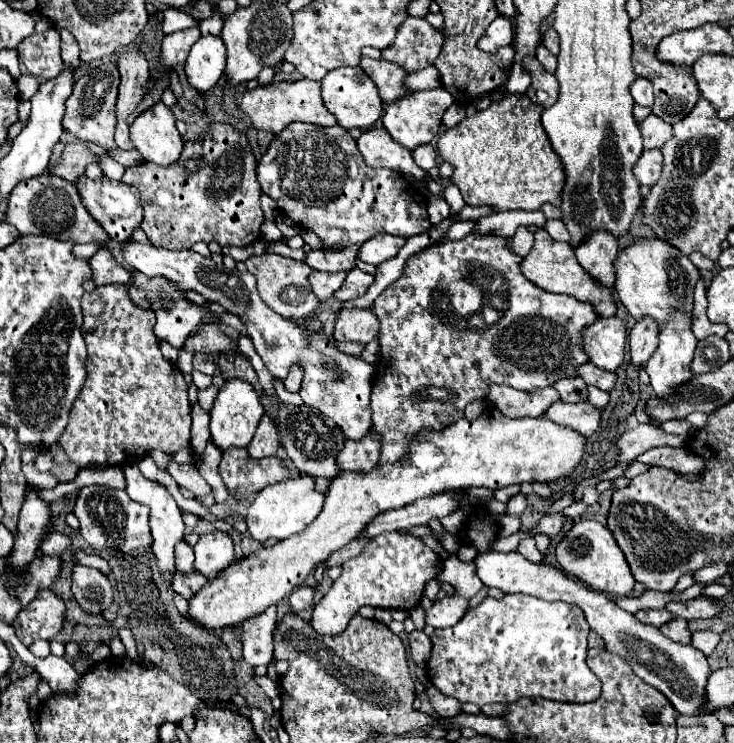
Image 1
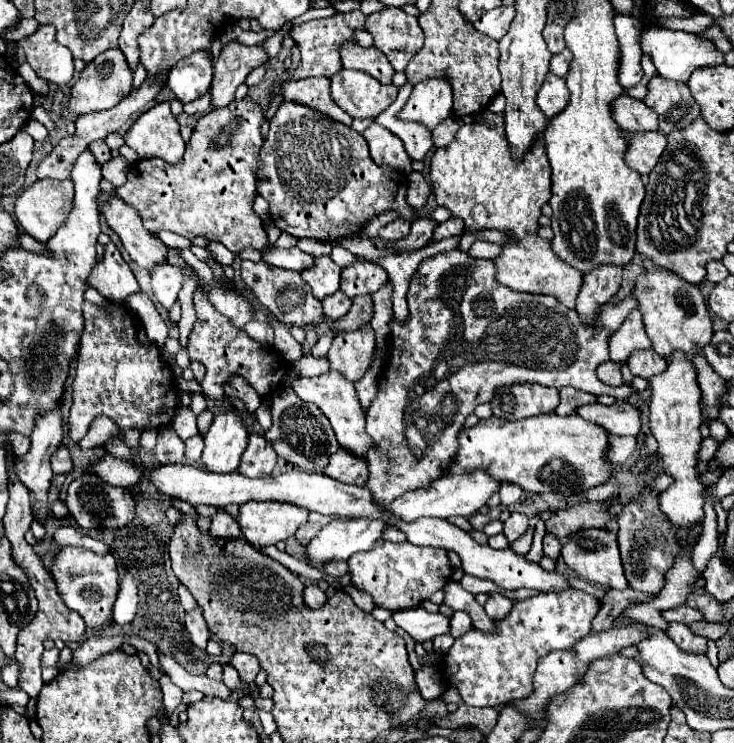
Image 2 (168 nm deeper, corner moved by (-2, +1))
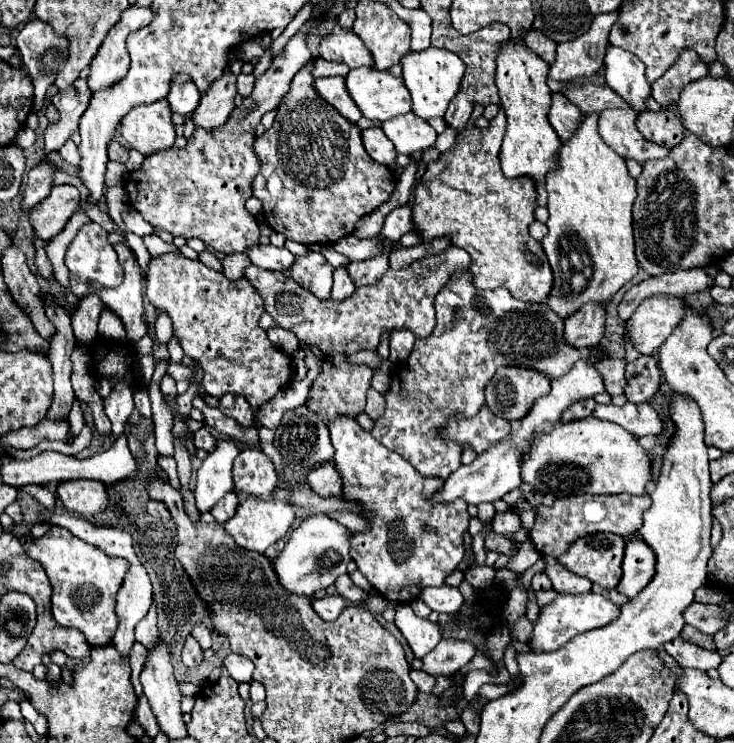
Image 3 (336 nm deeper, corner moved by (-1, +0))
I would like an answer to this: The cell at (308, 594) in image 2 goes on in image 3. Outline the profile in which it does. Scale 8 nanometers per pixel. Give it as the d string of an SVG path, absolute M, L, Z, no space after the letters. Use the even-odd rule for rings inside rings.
M326 595L324 599L312 599L312 607L324 621L334 621L346 607L346 601L340 595Z

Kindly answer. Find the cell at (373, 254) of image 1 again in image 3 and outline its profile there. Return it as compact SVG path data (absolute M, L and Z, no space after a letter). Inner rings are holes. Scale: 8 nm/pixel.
M402 205L402 207L396 207L384 221L384 227L382 227L382 235L392 239L392 241L398 241L404 233L412 231L412 211L408 205Z

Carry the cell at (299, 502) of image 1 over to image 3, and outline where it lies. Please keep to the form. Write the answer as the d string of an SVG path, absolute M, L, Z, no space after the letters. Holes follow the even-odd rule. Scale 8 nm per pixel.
M248 497L244 499L234 517L228 519L224 523L228 535L232 535L232 539L236 541L238 547L244 547L248 551L256 551L256 553L264 553L266 547L270 547L272 543L276 543L278 539L282 539L286 535L286 531L290 529L290 525L294 523L294 511L288 503L278 501L278 499L260 499L260 497Z

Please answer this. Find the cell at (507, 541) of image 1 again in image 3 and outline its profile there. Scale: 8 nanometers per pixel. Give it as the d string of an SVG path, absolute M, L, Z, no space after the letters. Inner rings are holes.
M544 557L544 561L546 561L546 575L550 577L554 585L554 591L568 593L568 595L580 595L592 589L592 583L588 579L570 573L566 567L560 567L554 557Z

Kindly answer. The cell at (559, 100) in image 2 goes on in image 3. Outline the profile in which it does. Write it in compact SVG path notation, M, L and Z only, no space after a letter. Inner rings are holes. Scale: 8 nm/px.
M552 93L552 109L550 109L550 123L558 133L560 141L568 141L582 121L582 113L576 105L572 105L564 95Z

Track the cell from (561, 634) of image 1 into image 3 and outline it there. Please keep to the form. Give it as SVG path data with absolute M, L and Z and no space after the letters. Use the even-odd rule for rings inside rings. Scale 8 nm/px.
M560 593L556 601L542 607L540 617L538 617L534 631L532 631L532 639L528 641L528 645L536 653L554 651L580 633L586 633L586 631L592 631L592 629L598 629L598 627L612 623L614 619L618 619L618 615L620 615L620 607L614 605L610 599L606 599L604 595L596 595L596 593L564 595L564 593Z

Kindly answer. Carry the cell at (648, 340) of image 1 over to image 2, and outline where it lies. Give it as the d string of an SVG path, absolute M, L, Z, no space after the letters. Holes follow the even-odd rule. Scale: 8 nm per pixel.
M653 348L651 350L635 350L629 360L627 360L627 366L629 370L635 374L635 376L643 376L643 378L651 378L659 372L663 372L667 368L667 362L665 358L661 358Z

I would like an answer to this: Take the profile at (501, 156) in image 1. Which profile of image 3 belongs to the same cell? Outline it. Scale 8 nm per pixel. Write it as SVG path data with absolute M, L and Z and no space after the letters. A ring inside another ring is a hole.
M500 105L498 115L490 121L486 129L464 129L454 145L440 154L436 163L428 163L426 173L420 183L414 187L414 231L422 237L422 243L428 243L436 237L448 237L452 245L462 247L470 253L470 273L476 289L494 289L506 287L512 297L528 303L546 301L552 289L552 271L548 259L542 251L542 245L528 233L528 225L534 221L536 209L536 185L528 177L506 179L500 169L500 143L506 132L507 119Z

